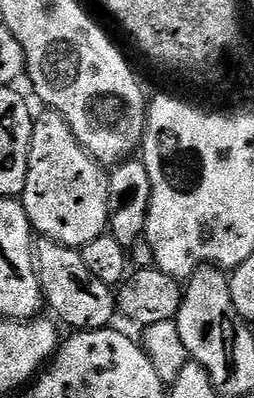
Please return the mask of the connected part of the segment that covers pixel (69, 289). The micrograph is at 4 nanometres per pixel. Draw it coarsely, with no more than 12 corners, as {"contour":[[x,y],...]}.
{"contour":[[40,239],[44,304],[72,331],[117,320],[113,286],[78,249]]}

